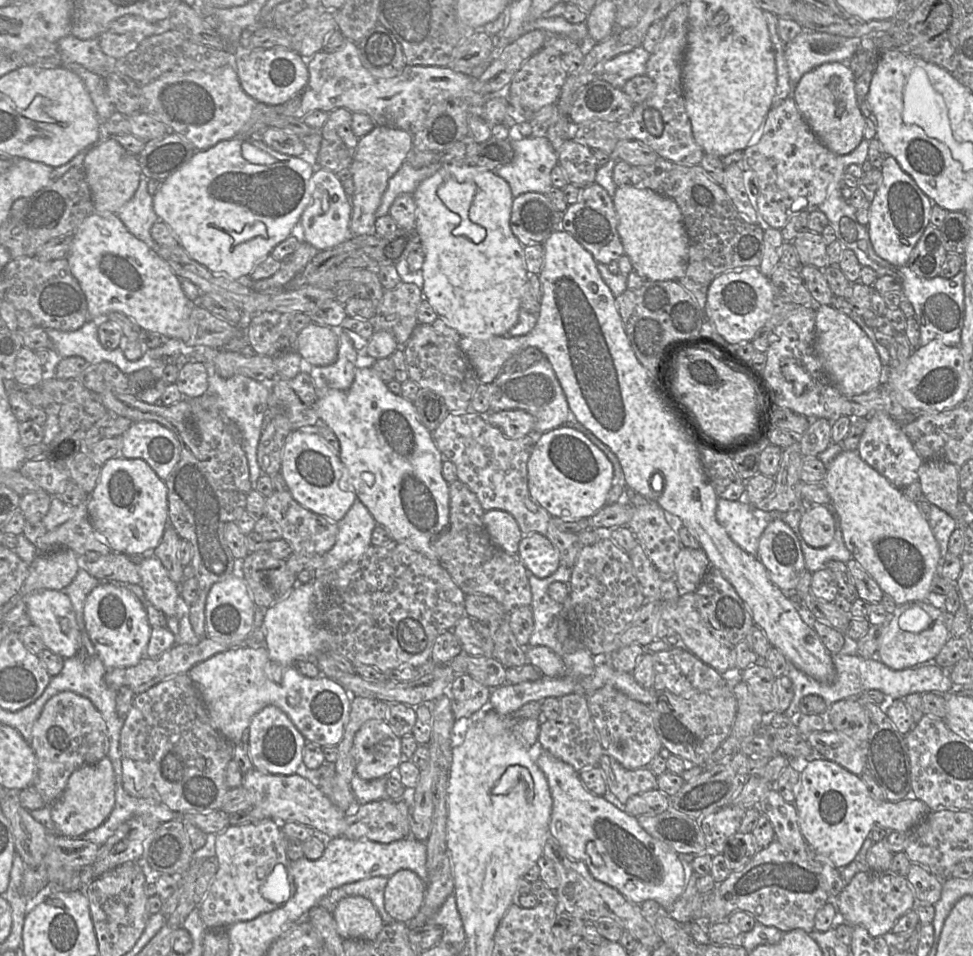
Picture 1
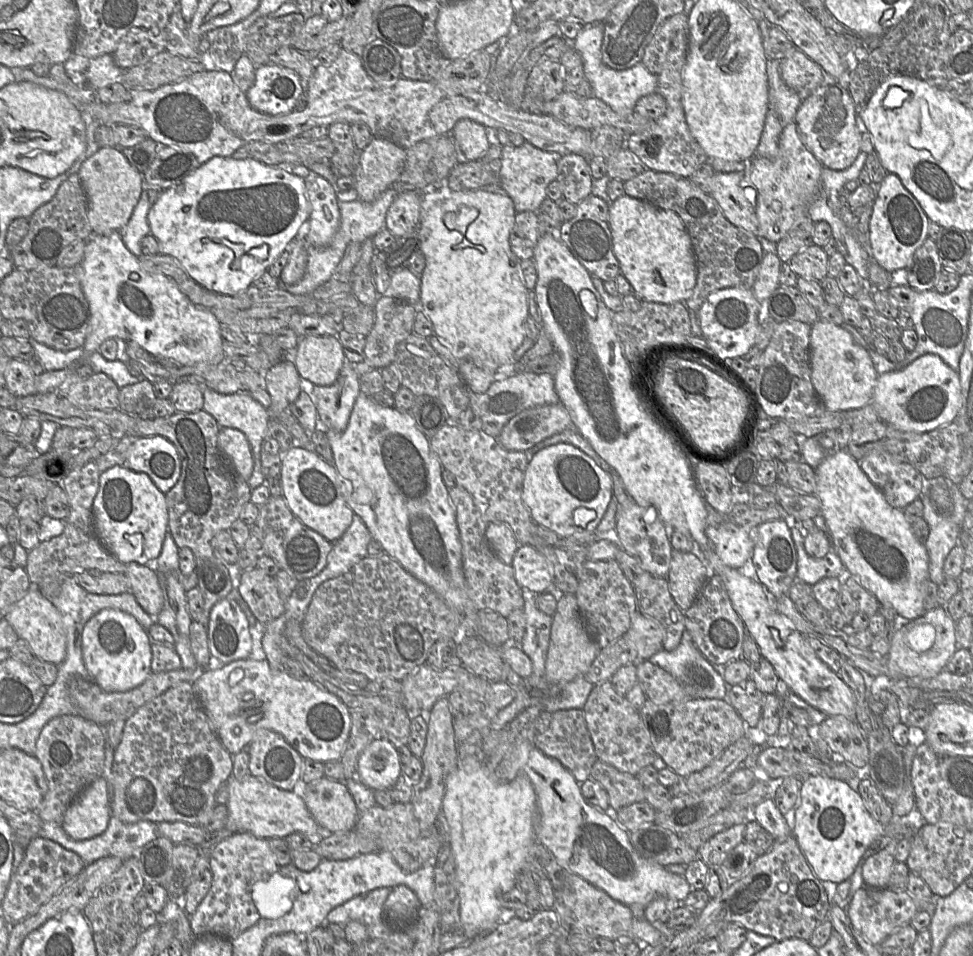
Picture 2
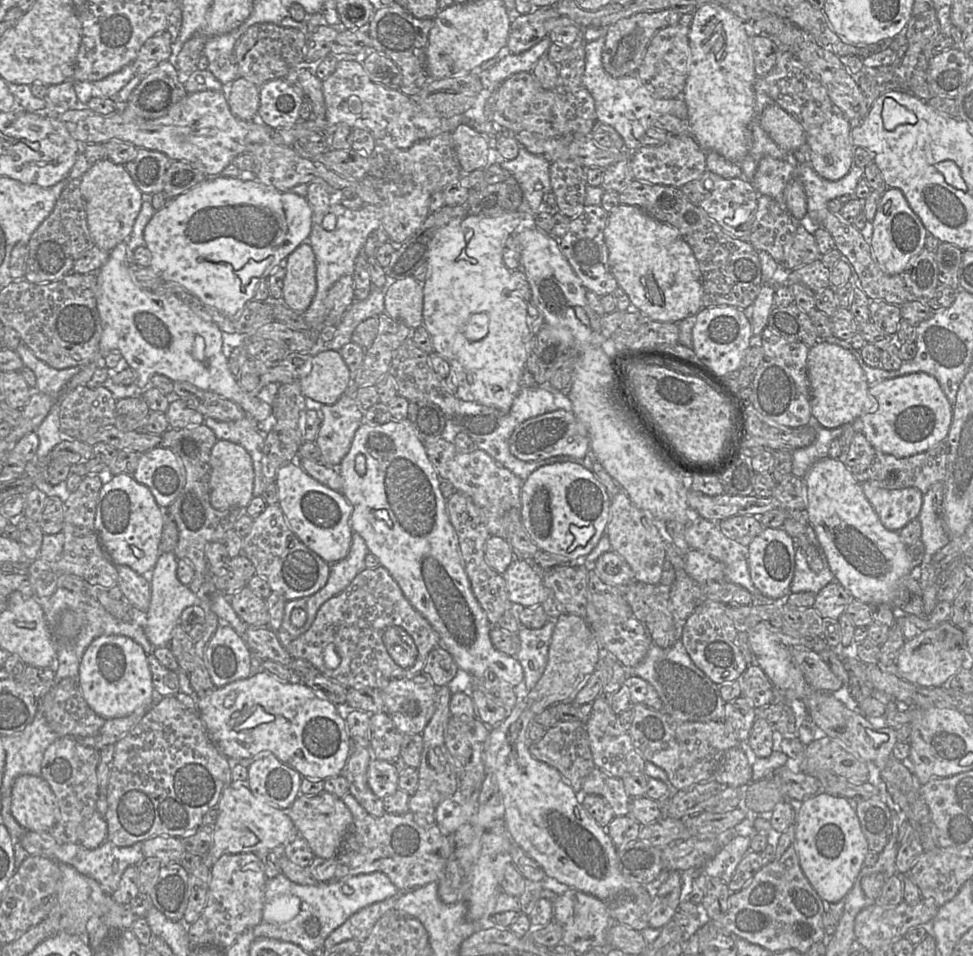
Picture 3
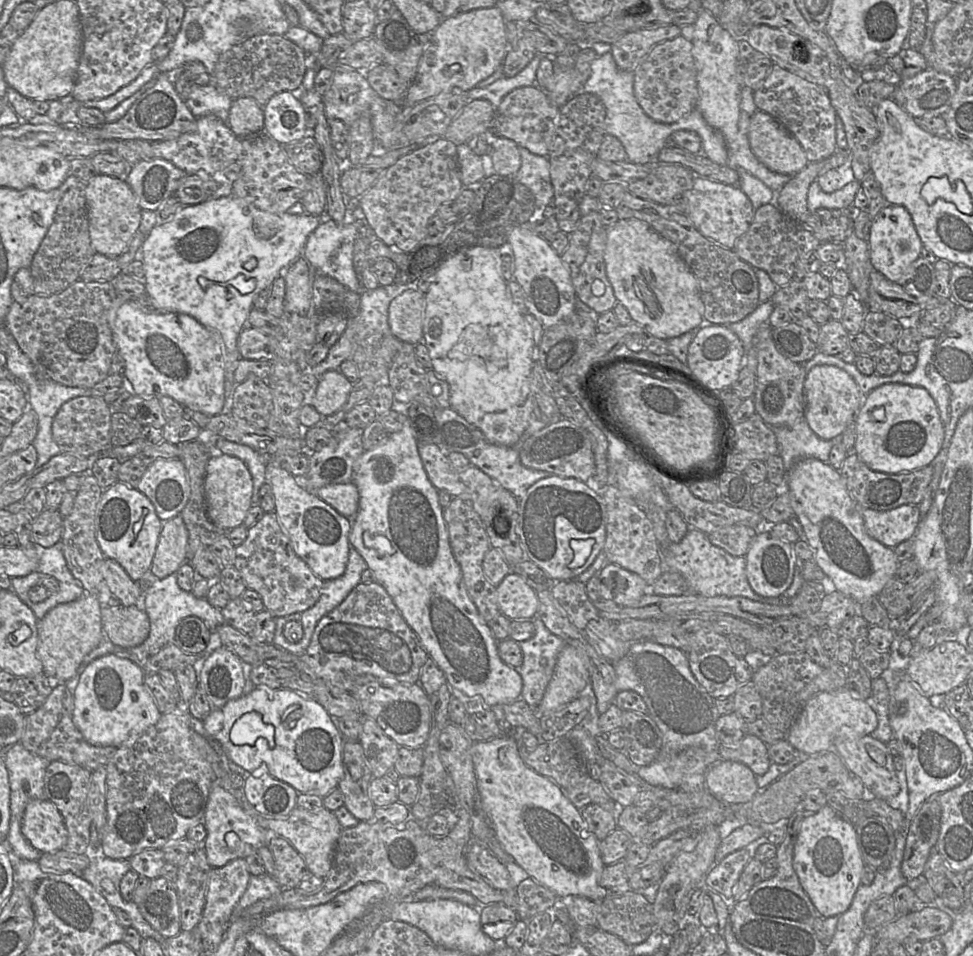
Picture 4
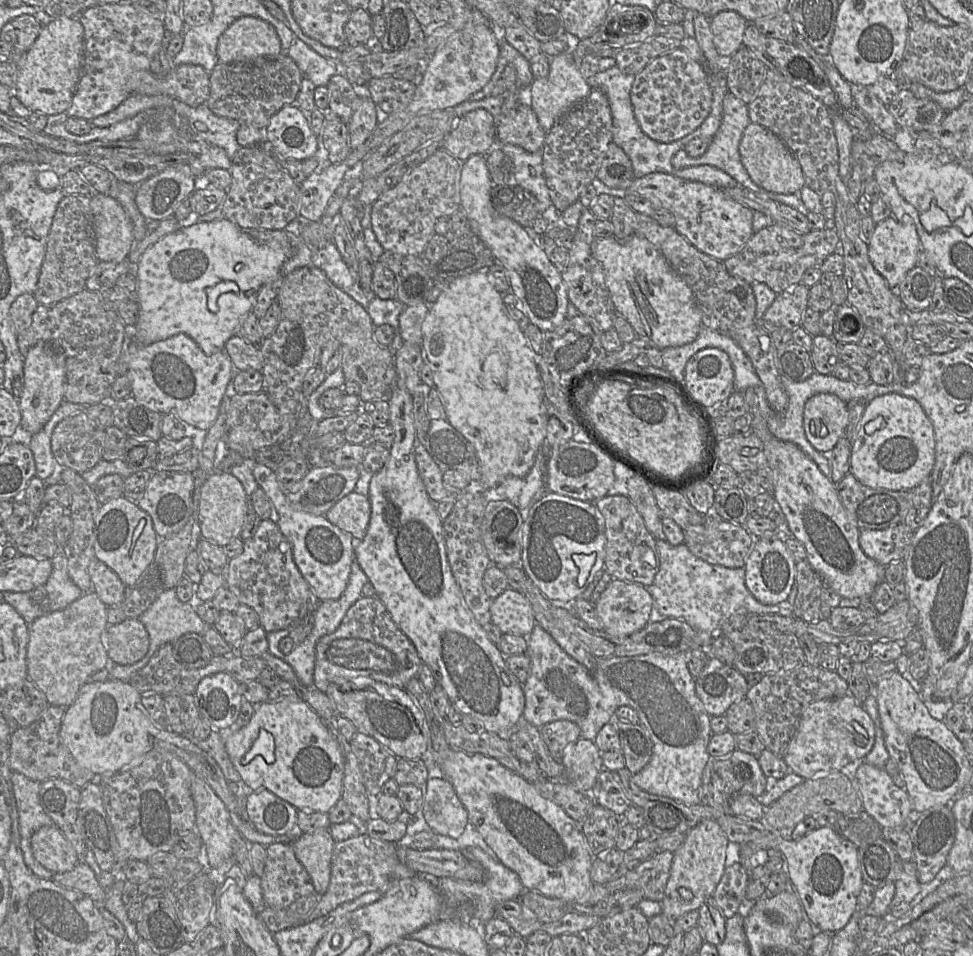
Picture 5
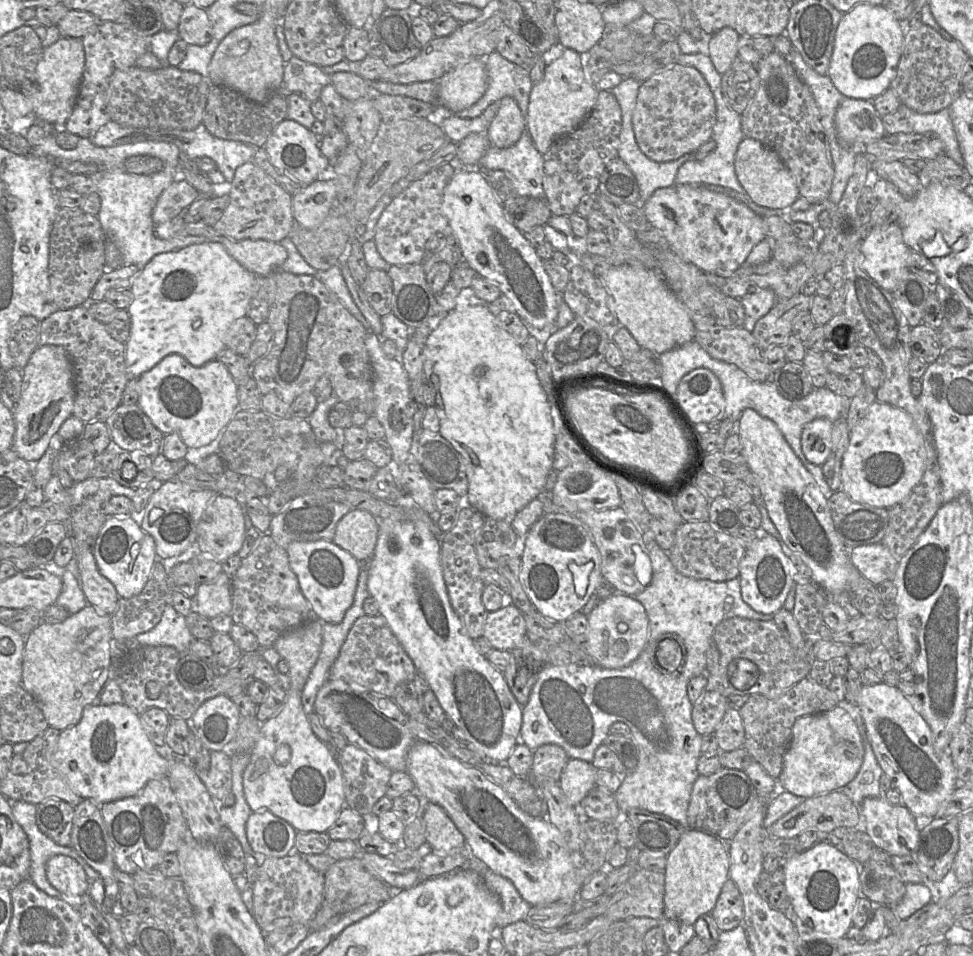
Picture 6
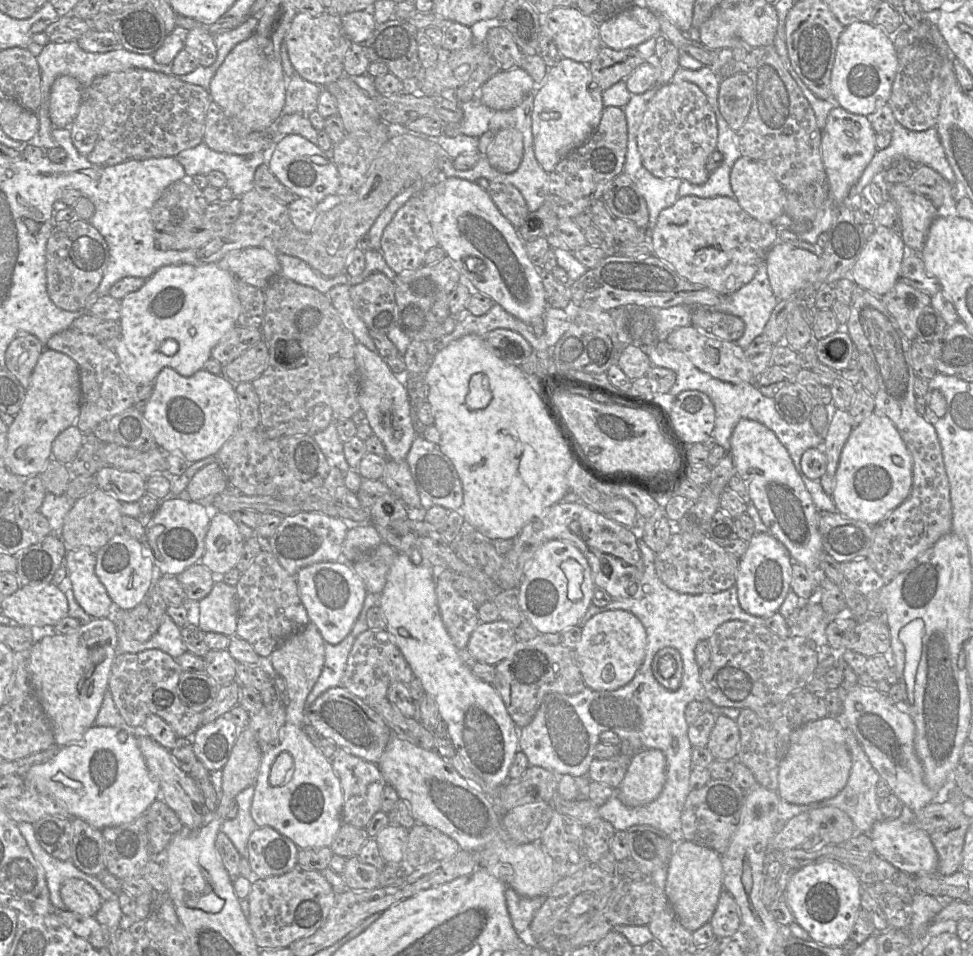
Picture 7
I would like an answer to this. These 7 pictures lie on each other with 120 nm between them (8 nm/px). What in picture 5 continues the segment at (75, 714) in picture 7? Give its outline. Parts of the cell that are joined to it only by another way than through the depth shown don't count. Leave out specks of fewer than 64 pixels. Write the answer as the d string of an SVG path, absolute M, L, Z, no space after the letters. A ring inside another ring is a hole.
M94 591L85 592L66 608L43 614L29 626L28 679L45 694L50 705L67 708L83 684L110 677L105 669L108 661L107 608Z

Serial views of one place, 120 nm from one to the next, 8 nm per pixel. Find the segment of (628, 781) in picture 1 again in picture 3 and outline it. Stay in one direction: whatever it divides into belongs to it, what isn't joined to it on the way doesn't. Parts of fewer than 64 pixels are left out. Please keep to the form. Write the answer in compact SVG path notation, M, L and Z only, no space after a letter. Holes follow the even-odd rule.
M597 767L585 777L579 794L602 796L611 806L614 817L629 813L632 798L627 795L622 779L613 777Z

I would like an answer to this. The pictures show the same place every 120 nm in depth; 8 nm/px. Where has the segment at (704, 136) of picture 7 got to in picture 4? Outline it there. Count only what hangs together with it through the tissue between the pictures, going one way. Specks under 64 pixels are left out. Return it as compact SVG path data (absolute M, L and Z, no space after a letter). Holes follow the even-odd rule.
M679 35L656 45L634 73L634 94L645 114L660 123L674 123L696 109L698 84L692 43Z

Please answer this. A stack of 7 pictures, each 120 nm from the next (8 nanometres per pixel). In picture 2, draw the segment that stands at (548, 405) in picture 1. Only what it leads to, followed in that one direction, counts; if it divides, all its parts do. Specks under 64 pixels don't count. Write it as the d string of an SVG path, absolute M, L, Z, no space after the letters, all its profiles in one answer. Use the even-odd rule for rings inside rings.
M515 373L505 379L495 380L484 393L471 393L469 406L480 417L482 430L498 438L504 425L518 413L534 407L560 403L554 379L547 373Z

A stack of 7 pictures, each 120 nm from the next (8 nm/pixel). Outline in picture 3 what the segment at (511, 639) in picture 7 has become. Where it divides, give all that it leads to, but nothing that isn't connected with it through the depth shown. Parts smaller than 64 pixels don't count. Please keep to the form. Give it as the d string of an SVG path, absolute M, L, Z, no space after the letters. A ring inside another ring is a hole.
M514 558L503 577L515 608L542 605L551 592L544 585L543 577L524 559Z

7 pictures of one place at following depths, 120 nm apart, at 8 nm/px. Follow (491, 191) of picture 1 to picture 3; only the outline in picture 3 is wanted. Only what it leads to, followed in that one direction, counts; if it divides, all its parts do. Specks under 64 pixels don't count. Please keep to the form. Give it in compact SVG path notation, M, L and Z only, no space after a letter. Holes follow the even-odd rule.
M518 210L495 217L467 215L452 219L436 231L430 242L428 269L423 283L423 325L431 336L434 351L450 365L458 399L475 401L500 413L510 410L522 387L526 370L529 339L527 302L522 298L512 272L503 262L505 242L510 235L518 234L523 220L524 212Z

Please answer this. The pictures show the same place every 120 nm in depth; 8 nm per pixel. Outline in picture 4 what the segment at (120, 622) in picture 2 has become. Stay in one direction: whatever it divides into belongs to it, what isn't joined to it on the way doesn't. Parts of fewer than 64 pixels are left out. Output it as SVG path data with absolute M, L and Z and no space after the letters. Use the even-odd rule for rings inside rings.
M115 654L101 656L87 665L73 692L72 720L88 743L118 748L158 722L161 713L144 679L140 666Z

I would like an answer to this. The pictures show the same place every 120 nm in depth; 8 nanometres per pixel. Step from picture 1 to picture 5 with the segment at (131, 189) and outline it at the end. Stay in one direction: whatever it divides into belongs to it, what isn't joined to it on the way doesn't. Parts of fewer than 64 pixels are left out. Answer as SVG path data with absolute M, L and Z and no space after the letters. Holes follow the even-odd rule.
M93 193L90 207L99 261L128 260L134 245L134 226L124 207L112 196L102 193Z

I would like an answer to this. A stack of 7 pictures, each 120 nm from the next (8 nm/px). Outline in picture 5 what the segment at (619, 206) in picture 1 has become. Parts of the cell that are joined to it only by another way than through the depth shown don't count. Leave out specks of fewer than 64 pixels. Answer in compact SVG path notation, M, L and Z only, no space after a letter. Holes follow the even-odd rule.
M614 236L597 238L591 244L591 252L601 266L618 315L632 325L637 336L647 337L660 349L683 346L698 337L703 324L694 294L652 243L640 236L631 236L624 240L618 240Z

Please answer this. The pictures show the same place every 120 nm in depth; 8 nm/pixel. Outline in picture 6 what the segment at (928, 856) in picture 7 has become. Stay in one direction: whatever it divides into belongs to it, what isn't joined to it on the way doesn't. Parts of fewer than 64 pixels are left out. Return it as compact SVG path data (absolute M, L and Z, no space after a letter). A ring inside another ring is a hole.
M870 797L863 800L860 809L861 821L875 847L889 856L915 854L920 830L905 805L892 805L882 797Z

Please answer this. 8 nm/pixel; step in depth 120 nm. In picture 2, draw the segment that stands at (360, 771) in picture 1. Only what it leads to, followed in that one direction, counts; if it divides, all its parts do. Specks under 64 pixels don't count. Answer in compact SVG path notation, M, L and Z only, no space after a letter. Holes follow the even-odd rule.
M377 737L361 753L357 764L359 781L373 791L391 789L402 773L398 749Z

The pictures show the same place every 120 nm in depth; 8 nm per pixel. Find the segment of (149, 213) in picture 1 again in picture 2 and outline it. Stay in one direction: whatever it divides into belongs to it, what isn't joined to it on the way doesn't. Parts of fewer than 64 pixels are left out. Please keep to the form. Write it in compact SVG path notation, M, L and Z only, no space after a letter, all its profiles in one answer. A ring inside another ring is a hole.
M143 180L143 190L139 201L135 206L128 223L120 231L125 246L138 259L140 256L144 255L141 250L141 241L150 233L148 213L152 204L149 201L147 190L148 187Z

